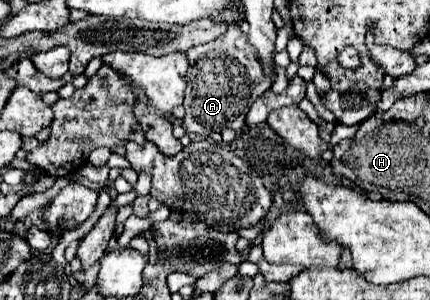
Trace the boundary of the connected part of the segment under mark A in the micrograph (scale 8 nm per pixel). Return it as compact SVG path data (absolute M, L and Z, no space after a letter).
M230 26L226 36L194 46L186 52L186 56L190 60L190 68L184 94L184 128L198 136L208 136L224 128L240 130L256 96L264 94L272 86L272 80L264 80L264 72L256 60L256 52L252 52L248 44L248 36L242 34L238 26Z

